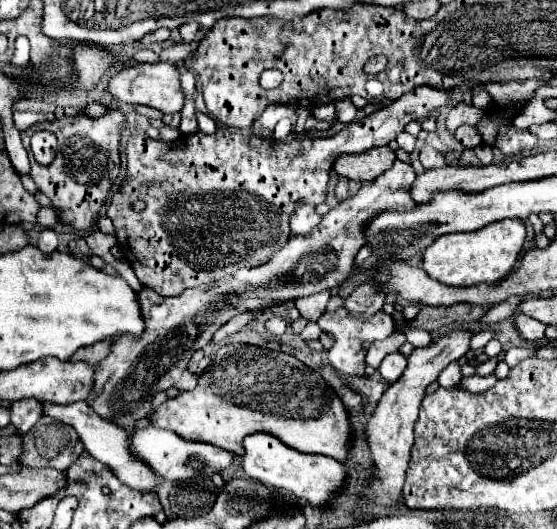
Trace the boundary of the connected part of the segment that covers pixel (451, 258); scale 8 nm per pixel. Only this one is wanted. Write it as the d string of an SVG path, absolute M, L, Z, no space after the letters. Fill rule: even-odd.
M499 221L499 225L487 225L487 229L477 229L475 233L449 233L425 249L423 269L431 279L455 287L499 281L499 277L505 277L515 267L523 241L523 221Z

